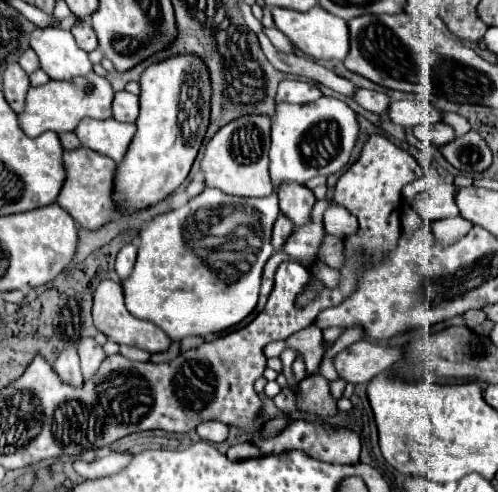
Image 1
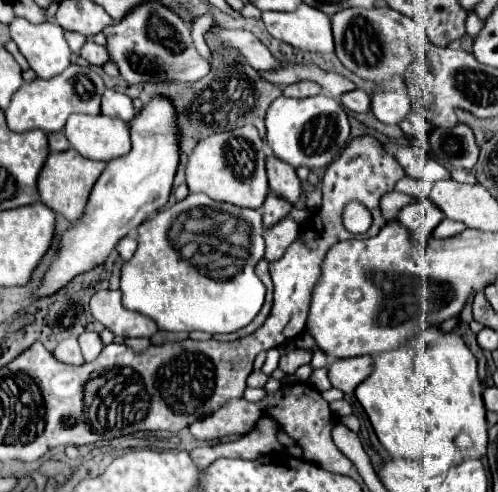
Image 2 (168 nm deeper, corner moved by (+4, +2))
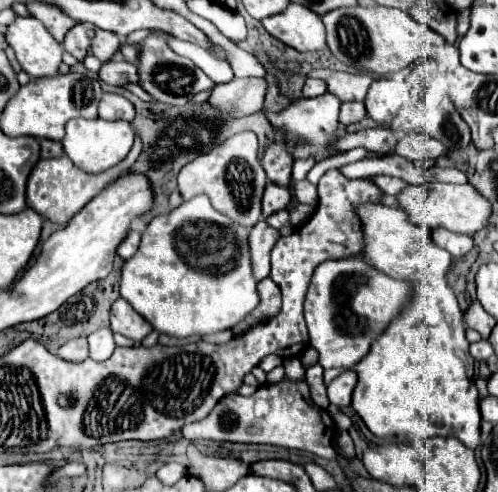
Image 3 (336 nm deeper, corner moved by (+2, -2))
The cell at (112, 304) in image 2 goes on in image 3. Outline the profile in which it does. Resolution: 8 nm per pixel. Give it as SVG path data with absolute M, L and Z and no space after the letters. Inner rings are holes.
M122 297L116 299L110 309L110 327L114 333L130 337L134 343L140 343L152 331L152 325L142 315L138 315Z

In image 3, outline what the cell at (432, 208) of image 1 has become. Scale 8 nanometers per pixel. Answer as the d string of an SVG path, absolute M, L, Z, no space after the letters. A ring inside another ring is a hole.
M360 205L356 209L356 213L360 215L362 223L364 223L364 237L366 237L366 249L364 249L364 257L366 261L370 261L376 269L382 269L382 273L394 277L394 279L406 279L406 281L412 281L414 283L414 295L410 299L410 303L406 305L406 309L402 311L400 317L396 317L392 321L392 325L388 325L388 329L384 331L384 335L380 335L380 341L376 341L370 349L370 353L358 363L354 365L354 371L358 373L358 385L352 393L352 407L354 411L362 417L362 421L366 423L366 427L376 435L376 437L382 437L382 439L391 439L390 445L414 445L416 453L424 460L425 453L418 452L421 450L421 446L425 447L425 441L428 437L456 437L460 439L466 447L470 449L476 449L480 445L480 413L478 413L478 403L480 403L480 397L478 397L478 389L476 389L476 383L474 383L474 359L468 351L468 341L466 341L466 329L464 329L464 323L462 323L462 311L458 313L450 313L450 287L446 283L446 271L450 267L450 253L442 247L438 247L434 241L432 241L432 233L430 229L422 227L422 225L414 225L406 213L402 213L400 209L390 209L390 207L384 207L384 205Z

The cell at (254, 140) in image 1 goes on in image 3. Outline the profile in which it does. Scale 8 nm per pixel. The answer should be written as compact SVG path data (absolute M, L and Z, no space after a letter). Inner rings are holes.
M242 131L216 145L212 151L200 153L178 173L178 189L184 201L204 193L210 197L214 209L226 213L246 227L254 227L260 221L260 205L266 181L266 173L258 159L258 137L252 131Z

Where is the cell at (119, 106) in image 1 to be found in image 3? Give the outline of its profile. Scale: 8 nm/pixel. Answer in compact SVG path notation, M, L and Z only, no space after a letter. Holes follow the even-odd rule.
M104 93L102 101L100 101L100 109L98 109L102 119L124 119L124 121L132 121L134 119L134 105L122 97L122 95L114 95L114 93Z

